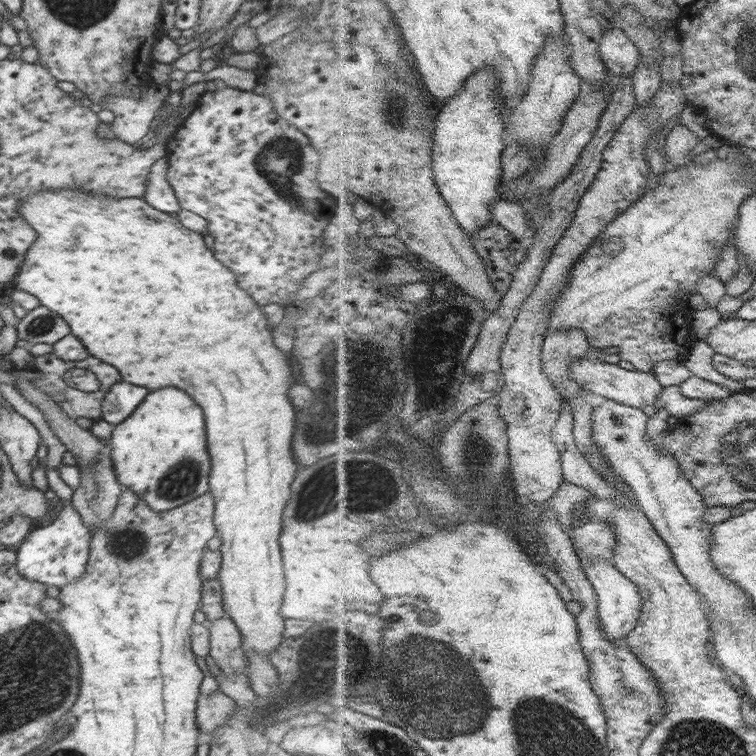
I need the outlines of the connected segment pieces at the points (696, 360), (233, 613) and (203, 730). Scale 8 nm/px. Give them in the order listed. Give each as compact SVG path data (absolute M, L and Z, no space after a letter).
M706 340L694 342L690 347L690 354L686 357L686 364L693 370L694 375L716 381L716 384L730 388L735 392L743 391L740 381L730 379L724 373L720 373L715 368L715 348Z
M41 190L32 193L19 206L19 214L36 230L36 242L30 246L28 254L21 267L15 274L16 286L24 292L29 292L40 300L42 306L48 310L54 310L60 314L72 334L80 338L80 342L88 348L88 352L94 358L104 360L106 364L116 366L116 370L122 374L122 380L130 384L146 384L144 388L162 388L170 386L164 382L172 382L176 388L188 392L194 396L196 404L202 406L204 410L204 420L206 420L207 443L211 458L211 471L209 476L209 493L214 499L214 526L222 541L220 546L221 563L217 574L220 587L222 587L222 601L224 601L224 611L238 627L241 633L241 648L244 654L254 651L258 655L270 658L280 643L283 642L283 632L285 629L285 619L280 616L280 600L284 594L284 572L282 572L282 558L280 558L280 546L278 546L278 536L282 530L282 514L288 501L291 499L291 484L298 471L297 460L291 451L291 442L294 434L296 415L299 409L290 402L286 392L290 386L294 386L297 378L294 376L294 368L290 370L288 365L288 353L280 352L270 340L270 332L266 330L268 320L262 314L260 306L254 304L254 300L246 294L245 290L240 290L236 284L236 276L229 268L224 268L219 260L216 260L214 252L206 247L203 234L194 232L184 225L173 214L156 210L149 205L142 197L140 198L110 198L109 196L93 195L92 192L82 192L82 190Z
M222 691L200 694L196 709L196 723L199 728L199 744L208 742L211 732L224 726L235 709L235 699Z

